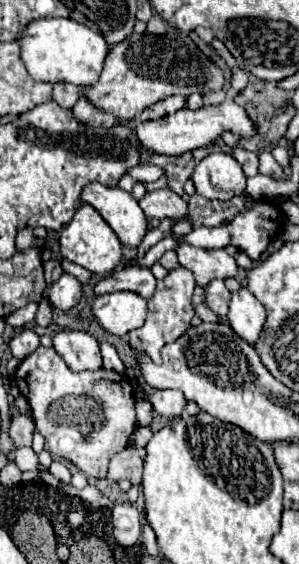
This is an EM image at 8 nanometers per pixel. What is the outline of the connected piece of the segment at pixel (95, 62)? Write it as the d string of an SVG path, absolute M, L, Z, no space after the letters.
M70 18L34 20L24 28L18 42L28 74L36 82L50 82L50 84L68 82L80 88L88 88L96 84L110 48L98 32L92 32L88 26L74 22Z

